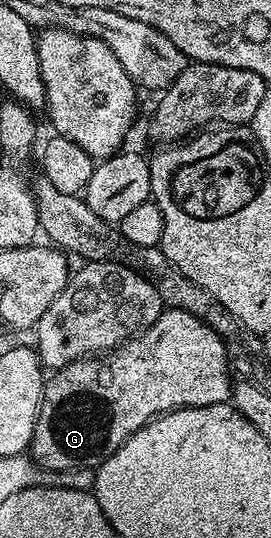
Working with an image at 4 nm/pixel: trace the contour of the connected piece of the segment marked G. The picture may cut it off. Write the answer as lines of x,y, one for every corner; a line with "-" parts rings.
166,307
154,324
120,348
71,362
46,379
31,455
51,470
95,470
155,417
176,408
226,403
234,385
229,376
229,355
219,334
182,308

